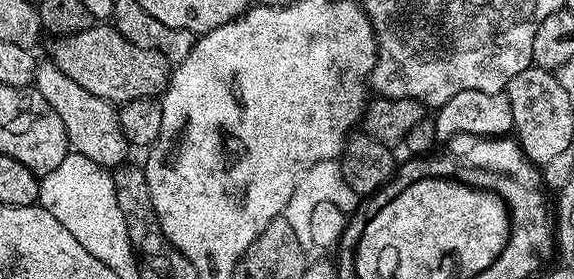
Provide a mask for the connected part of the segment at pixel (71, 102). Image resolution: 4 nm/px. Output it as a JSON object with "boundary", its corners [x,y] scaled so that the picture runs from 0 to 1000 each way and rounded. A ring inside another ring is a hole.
{"boundary":[[[78,211],[66,229],[57,305],[89,369],[89,398],[103,412],[103,430],[110,437],[110,470],[117,470],[117,498],[125,545],[138,556],[152,556],[159,584],[178,591],[186,609],[199,609],[206,591],[220,588],[218,563],[228,545],[225,502],[214,484],[214,462],[207,455],[204,391],[199,366],[172,355],[172,341],[159,341],[146,312],[138,312],[131,283],[118,269],[110,269],[103,240],[92,229],[91,215]]]}

